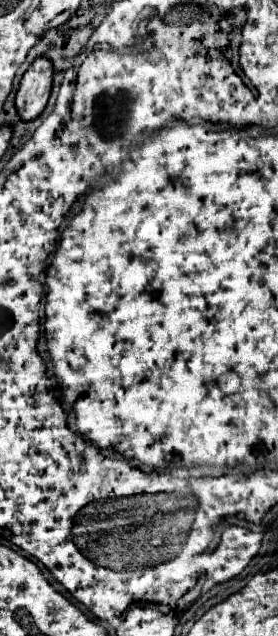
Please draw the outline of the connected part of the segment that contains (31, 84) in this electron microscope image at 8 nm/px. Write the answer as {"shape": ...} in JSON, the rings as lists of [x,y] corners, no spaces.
{"shape":[[[38,57],[24,73],[16,93],[16,109],[24,121],[32,121],[44,111],[52,89],[52,73],[54,67],[48,57]]]}

